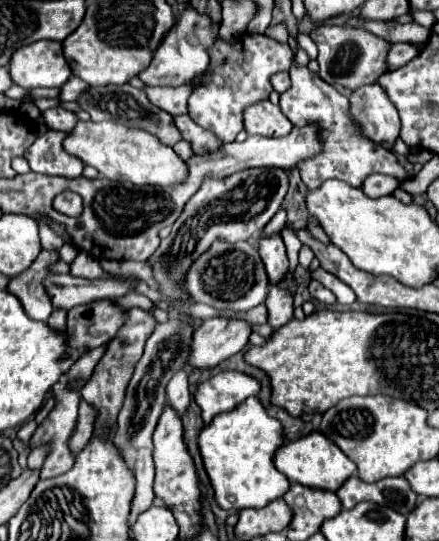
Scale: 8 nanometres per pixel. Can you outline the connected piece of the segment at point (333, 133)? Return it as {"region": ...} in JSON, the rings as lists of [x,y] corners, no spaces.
{"region":[[[295,63],[289,73],[291,89],[281,95],[281,111],[291,119],[295,127],[313,125],[317,129],[317,141],[321,145],[321,151],[315,157],[299,161],[297,165],[307,189],[319,189],[319,185],[323,185],[323,181],[327,179],[339,179],[353,187],[361,187],[365,177],[371,173],[385,173],[405,181],[405,171],[397,155],[373,141],[367,141],[357,133],[349,117],[349,99],[343,91],[337,91],[335,87],[327,85],[317,73],[311,73],[307,67],[297,67]]]}

